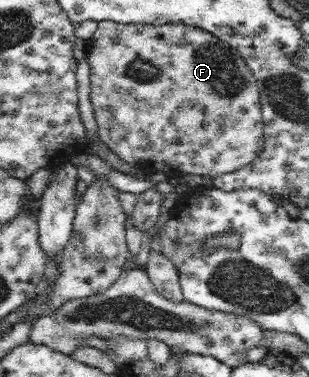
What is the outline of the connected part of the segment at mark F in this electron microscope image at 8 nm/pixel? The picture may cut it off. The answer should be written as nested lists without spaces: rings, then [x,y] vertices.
[[[114,21],[97,22],[96,32],[87,41],[88,61],[90,67],[91,93],[89,95],[95,120],[98,124],[99,138],[122,160],[131,166],[136,164],[154,164],[154,172],[164,171],[166,174],[178,170],[182,174],[199,174],[207,180],[215,179],[222,174],[234,172],[250,164],[264,150],[263,118],[256,77],[246,64],[238,49],[216,35],[202,28],[178,24],[126,24]]]

